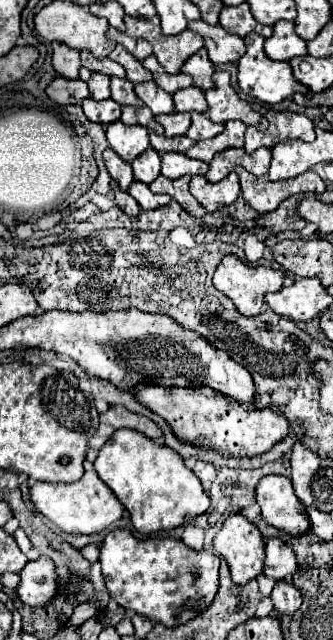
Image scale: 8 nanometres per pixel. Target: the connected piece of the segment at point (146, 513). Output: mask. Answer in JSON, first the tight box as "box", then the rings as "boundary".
{"box":[94,428,210,534],"boundary":[[[120,428],[112,434],[112,438],[100,448],[94,468],[102,482],[126,506],[134,528],[142,534],[176,528],[184,524],[186,518],[204,514],[210,506],[210,498],[200,480],[184,466],[184,460],[174,454],[174,450],[158,446],[144,434],[130,428]]]}

